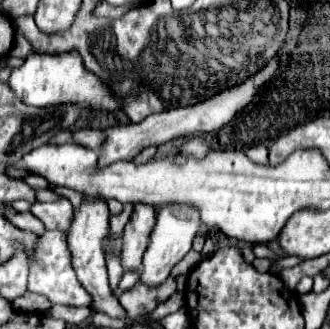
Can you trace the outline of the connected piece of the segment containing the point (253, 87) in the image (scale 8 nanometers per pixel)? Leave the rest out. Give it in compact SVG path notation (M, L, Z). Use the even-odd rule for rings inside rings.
M276 54L264 68L260 68L252 78L226 88L194 106L186 106L186 108L172 108L160 114L152 114L148 116L144 122L140 124L126 124L126 126L116 126L116 128L108 128L108 140L102 148L98 148L100 154L100 166L112 164L116 160L132 160L140 150L148 148L148 146L160 146L164 142L176 140L176 138L188 138L188 136L204 136L204 134L216 134L218 130L222 130L240 110L244 110L248 104L252 104L252 100L256 98L256 94L260 92L260 88L274 76L274 72L280 66L280 54Z

